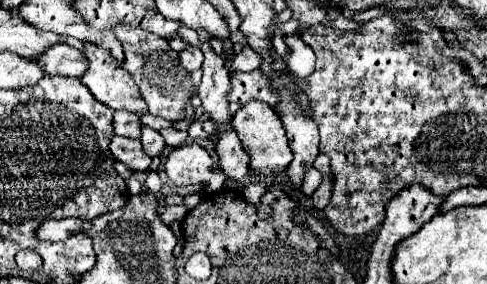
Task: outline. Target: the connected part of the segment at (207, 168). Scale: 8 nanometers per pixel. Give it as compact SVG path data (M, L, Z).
M183 144L169 152L165 158L165 172L175 186L193 186L206 182L206 193L223 190L225 178L215 170L215 162L209 152L199 144Z

